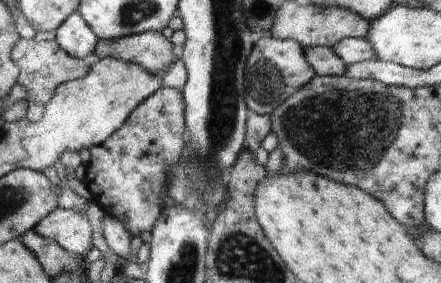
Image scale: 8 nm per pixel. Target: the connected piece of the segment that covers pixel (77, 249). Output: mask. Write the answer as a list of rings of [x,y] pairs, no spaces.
[[[57,207],[44,216],[33,229],[36,234],[56,242],[71,255],[84,260],[93,248],[92,228],[82,212],[64,210]]]

